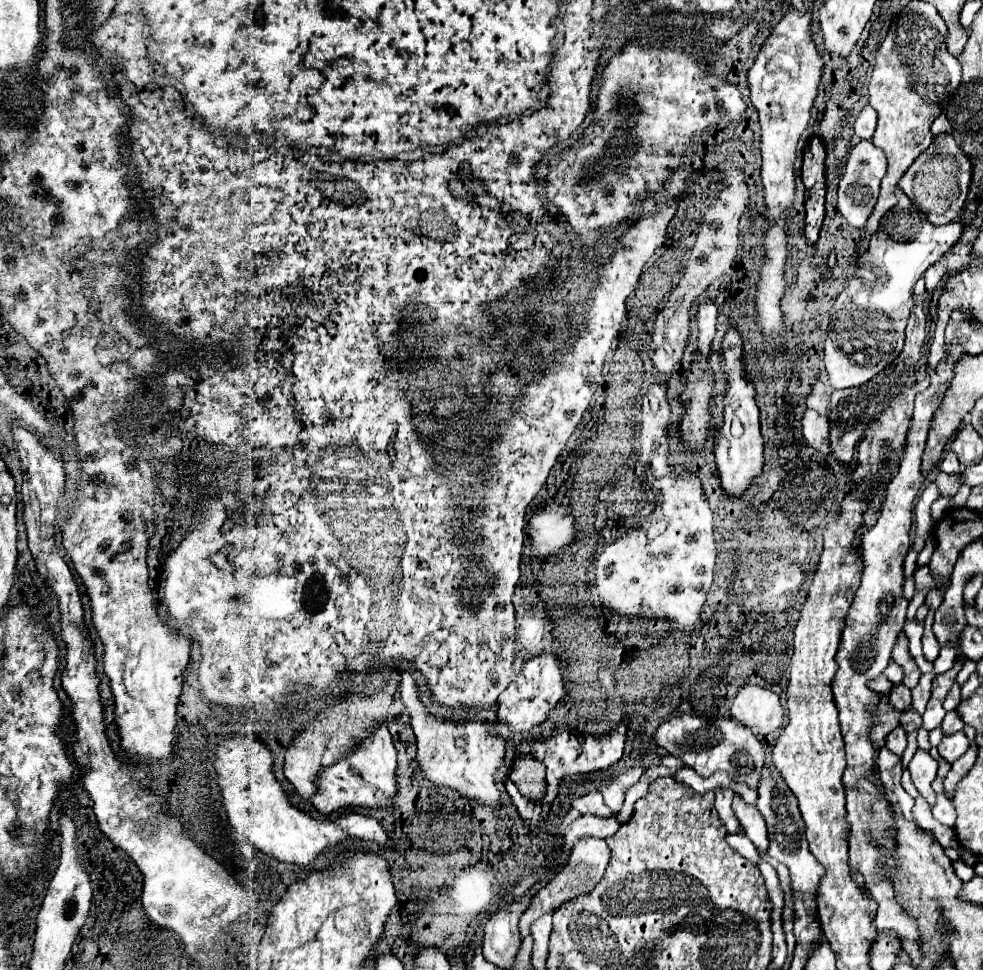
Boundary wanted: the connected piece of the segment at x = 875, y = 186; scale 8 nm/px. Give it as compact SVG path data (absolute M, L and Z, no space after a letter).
M860 140L848 156L846 168L844 168L844 176L840 180L838 186L838 210L844 214L844 218L850 222L850 226L854 228L864 228L874 204L878 200L878 190L880 190L880 180L886 174L886 156L884 150L876 148L872 142L868 140Z

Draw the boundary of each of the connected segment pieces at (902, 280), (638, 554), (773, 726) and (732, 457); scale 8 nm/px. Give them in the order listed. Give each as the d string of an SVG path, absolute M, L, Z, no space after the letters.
M896 188L898 204L884 214L868 252L858 256L856 272L834 302L830 334L824 346L824 364L836 390L860 386L884 370L904 346L904 328L914 306L912 288L916 280L946 254L962 236L960 218L948 226L932 226L910 198Z
M654 382L644 398L642 398L642 428L640 428L640 446L642 446L642 452L640 452L640 458L642 458L642 466L646 472L652 472L652 478L654 478L654 484L656 484L656 492L660 492L660 500L656 502L656 508L654 512L648 516L646 522L640 522L640 526L636 528L630 528L630 526L624 526L624 532L616 538L616 540L610 540L602 552L598 552L594 556L594 588L598 592L598 600L600 600L600 606L616 616L624 616L626 622L634 624L636 618L646 618L646 620L658 620L658 622L670 622L670 624L676 624L678 628L692 628L698 620L700 620L700 614L702 614L702 606L706 602L706 594L708 594L708 588L712 584L712 570L714 570L714 564L716 564L716 544L714 544L714 538L712 538L712 510L708 508L708 502L704 498L704 492L702 492L702 486L698 482L698 478L694 478L694 474L690 472L678 472L674 470L672 466L668 466L666 462L666 450L668 450L668 438L666 438L666 430L668 430L668 424L670 424L670 406L668 406L668 400L666 400L666 386L664 384L658 384Z
M744 686L732 702L732 718L758 736L768 736L782 726L782 704L776 692L760 686Z
M728 330L722 342L722 358L724 358L724 372L728 380L728 392L724 396L724 426L716 434L716 466L720 472L722 492L728 498L742 496L754 478L764 468L764 450L762 450L762 434L758 424L758 406L754 400L754 388L746 378L742 366L742 340L738 330Z

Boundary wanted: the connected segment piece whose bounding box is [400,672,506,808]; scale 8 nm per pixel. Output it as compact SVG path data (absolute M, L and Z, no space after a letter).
M402 674L400 682L402 702L410 714L410 726L416 736L416 762L426 780L434 786L452 788L462 798L478 802L482 806L500 806L500 790L496 786L496 774L504 762L504 740L500 736L490 736L482 722L442 722L426 712L418 700L418 690L410 674Z

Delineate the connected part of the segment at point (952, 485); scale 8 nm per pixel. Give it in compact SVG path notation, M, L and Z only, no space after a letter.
M962 470L956 472L956 476L946 476L944 472L938 472L938 476L936 476L936 484L938 484L938 488L940 488L940 492L944 496L956 494L958 488L960 488L960 484L962 484L960 480L962 480Z

